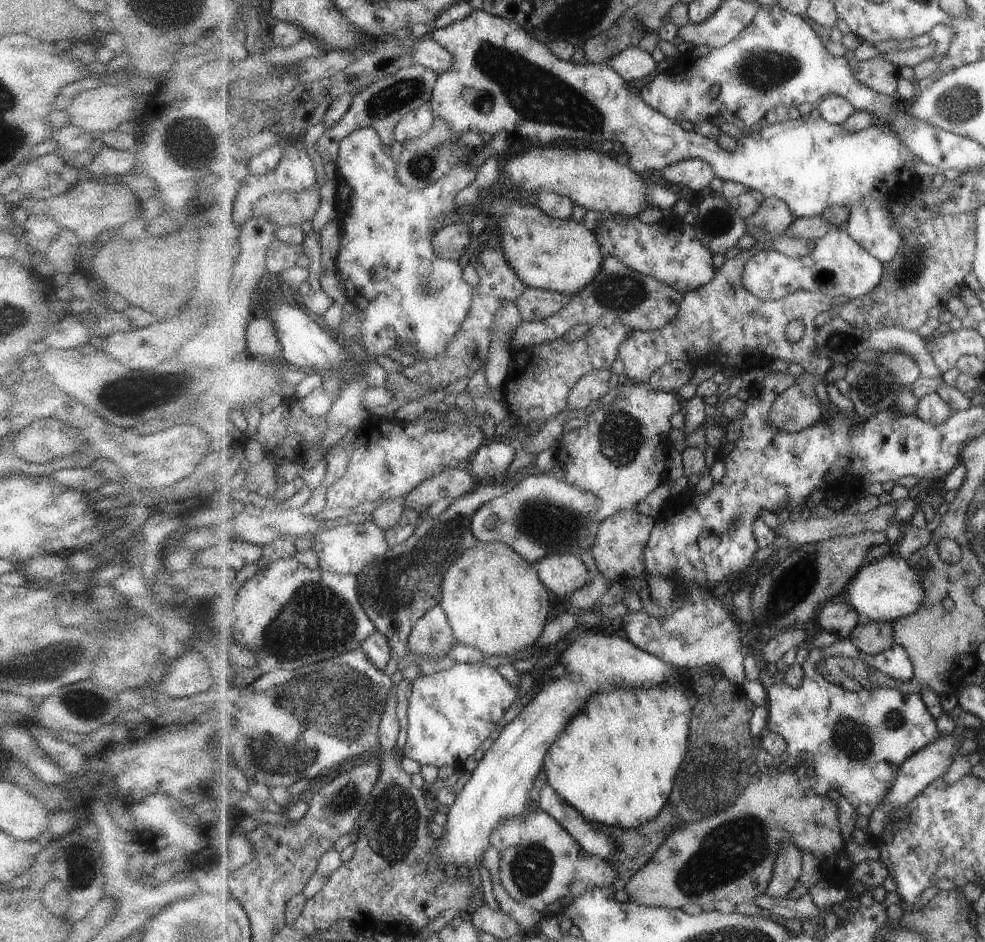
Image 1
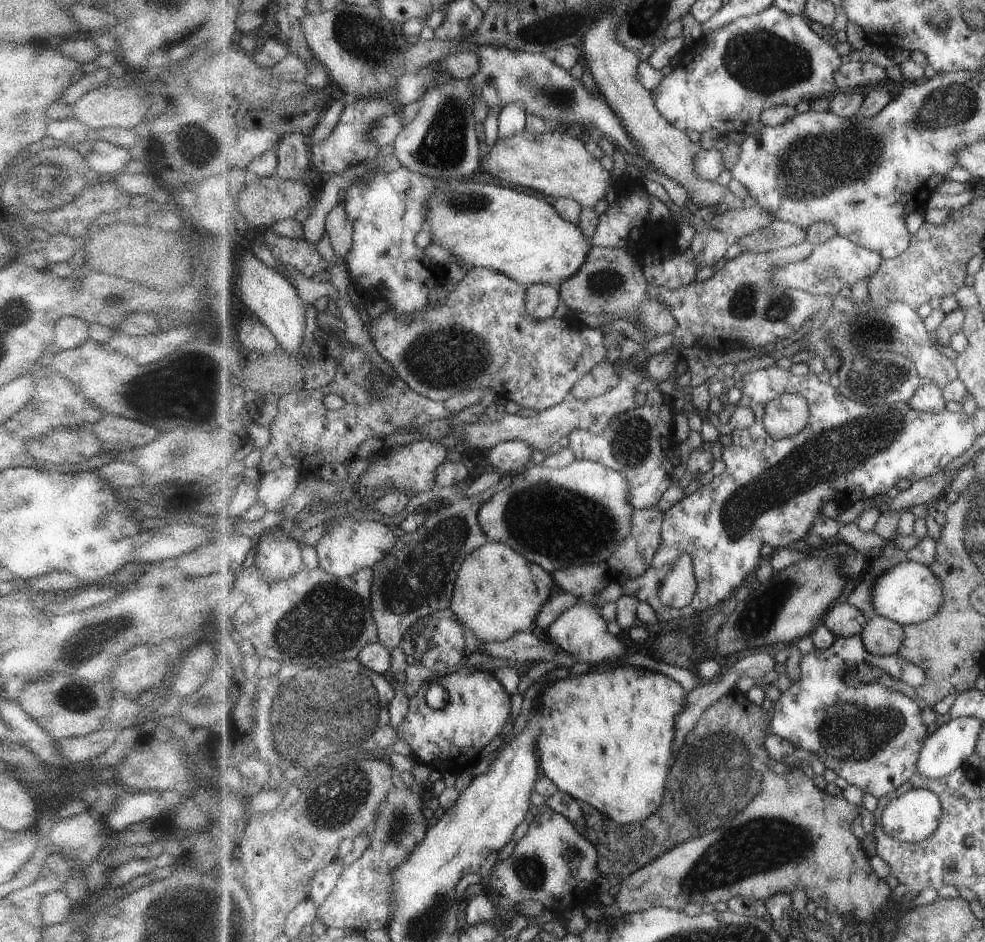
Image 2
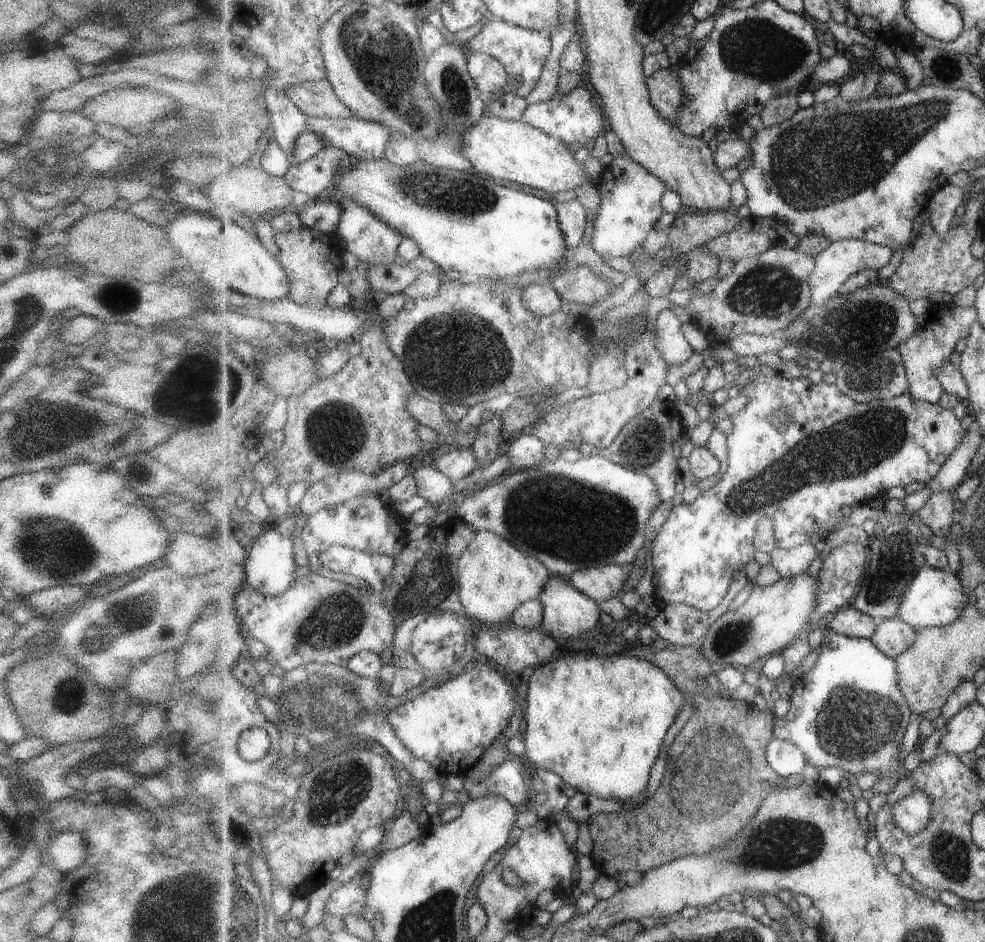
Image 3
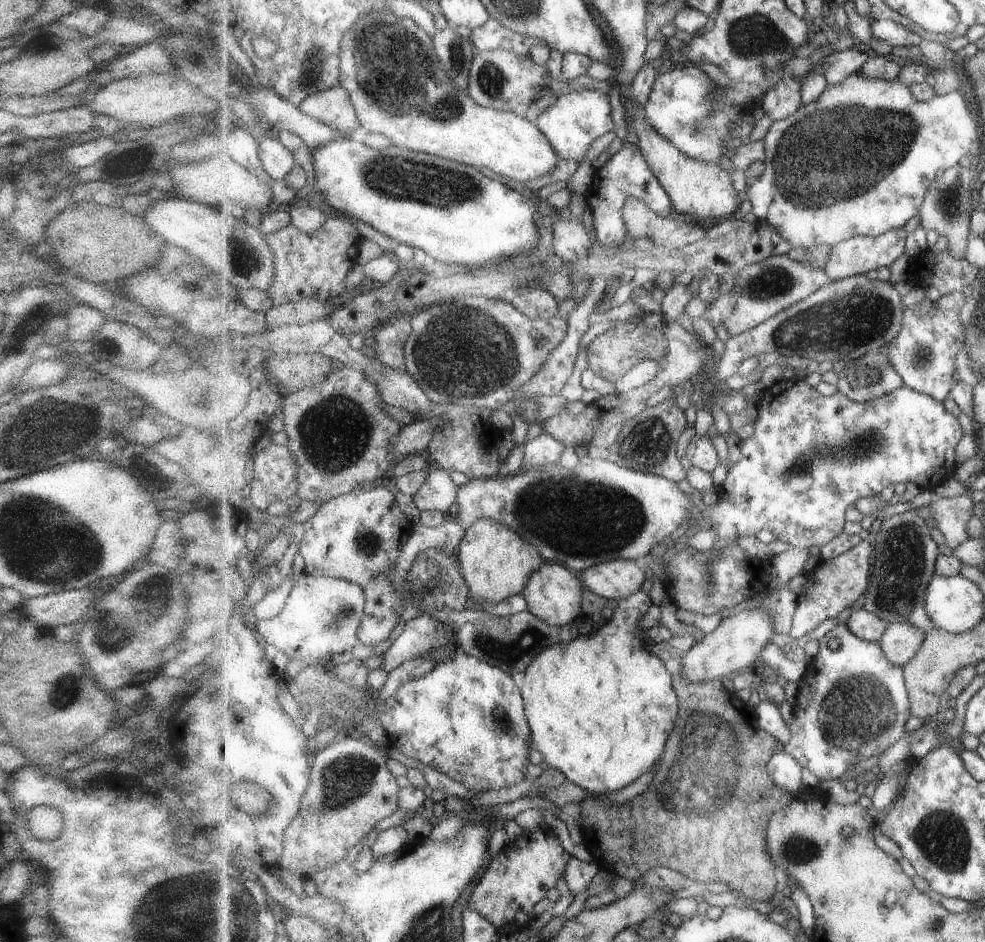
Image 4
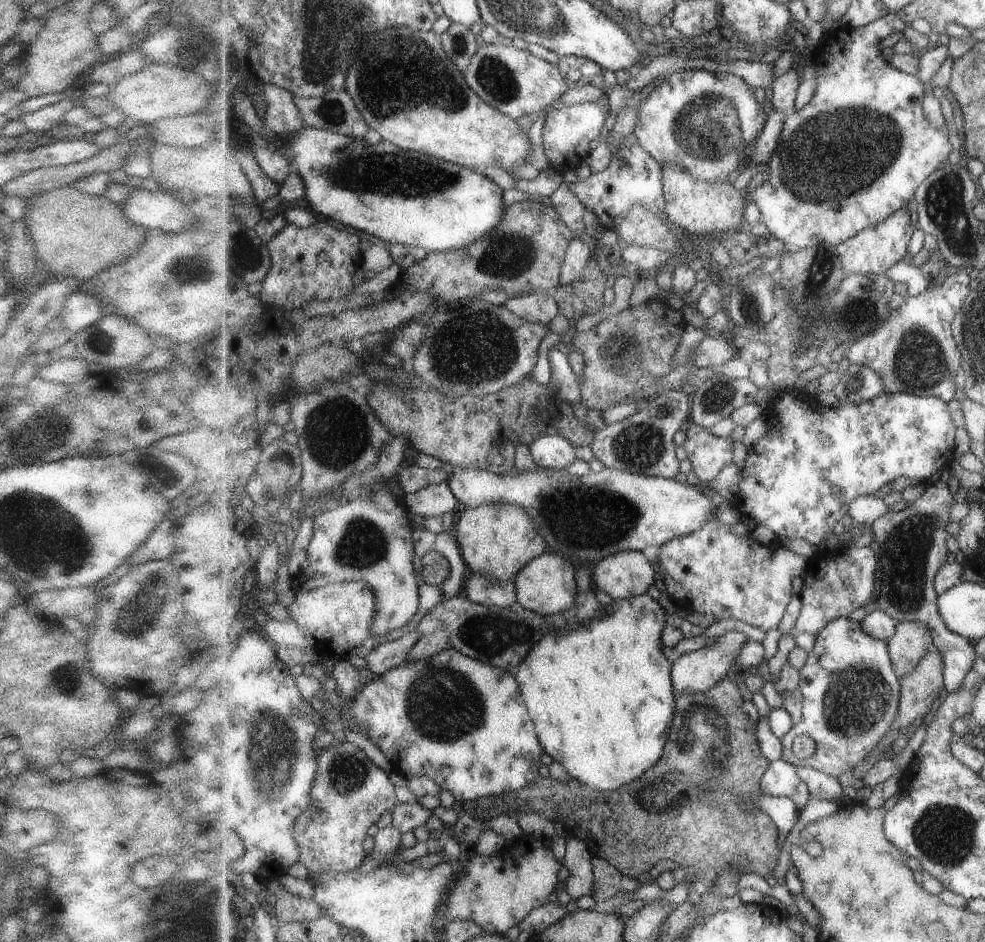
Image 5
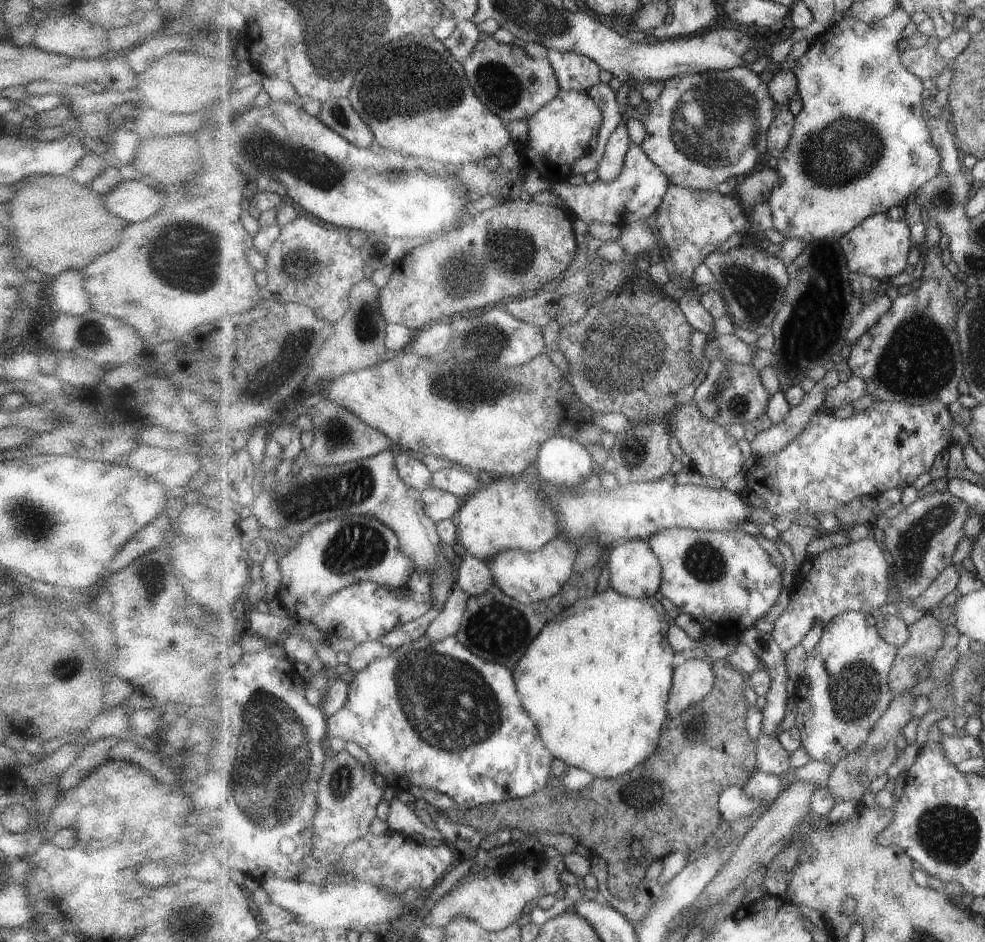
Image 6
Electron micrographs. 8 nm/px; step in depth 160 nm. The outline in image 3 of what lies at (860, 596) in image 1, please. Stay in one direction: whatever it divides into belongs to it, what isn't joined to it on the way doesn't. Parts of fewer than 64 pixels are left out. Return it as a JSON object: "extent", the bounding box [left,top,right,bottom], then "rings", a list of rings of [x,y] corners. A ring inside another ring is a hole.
{"extent":[897,564,968,629],"rings":[[[926,564],[917,572],[909,588],[905,590],[897,617],[916,629],[947,627],[961,618],[965,607],[968,606],[968,600],[968,592],[956,573],[951,573],[947,569],[929,567]]]}

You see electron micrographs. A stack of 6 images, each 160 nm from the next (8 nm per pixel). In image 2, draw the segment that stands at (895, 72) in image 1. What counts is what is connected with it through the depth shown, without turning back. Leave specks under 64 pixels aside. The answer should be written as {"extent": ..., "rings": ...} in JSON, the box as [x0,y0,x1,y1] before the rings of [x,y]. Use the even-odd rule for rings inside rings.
{"extent":[836,61,887,91],"rings":[[[850,61],[842,64],[836,72],[838,91],[853,91],[863,86],[882,85],[887,78],[884,68],[871,62]]]}

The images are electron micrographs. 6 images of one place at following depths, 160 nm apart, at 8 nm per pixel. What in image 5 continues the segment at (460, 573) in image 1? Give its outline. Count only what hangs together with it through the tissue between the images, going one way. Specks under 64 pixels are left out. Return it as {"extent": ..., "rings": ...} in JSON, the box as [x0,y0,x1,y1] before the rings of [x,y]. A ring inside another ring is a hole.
{"extent":[455,503,549,583],"rings":[[[485,503],[462,509],[458,514],[455,535],[469,571],[483,573],[502,583],[514,582],[525,565],[549,550],[548,540],[538,531],[528,510],[509,503]]]}

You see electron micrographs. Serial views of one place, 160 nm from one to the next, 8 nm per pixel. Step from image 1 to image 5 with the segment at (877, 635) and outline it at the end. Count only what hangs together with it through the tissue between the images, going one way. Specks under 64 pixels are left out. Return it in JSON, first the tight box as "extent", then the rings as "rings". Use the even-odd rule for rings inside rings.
{"extent":[888,621,934,678],"rings":[[[901,621],[888,645],[896,673],[903,678],[911,674],[932,650],[934,636],[927,625],[917,621]]]}

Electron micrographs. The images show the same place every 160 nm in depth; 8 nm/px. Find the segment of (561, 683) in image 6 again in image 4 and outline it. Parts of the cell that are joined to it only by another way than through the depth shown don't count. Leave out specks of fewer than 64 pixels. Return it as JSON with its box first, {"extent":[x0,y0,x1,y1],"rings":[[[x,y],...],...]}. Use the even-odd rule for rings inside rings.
{"extent":[522,590,680,795],"rings":[[[643,590],[637,591],[635,594],[621,599],[613,610],[612,616],[595,634],[579,635],[569,644],[557,643],[545,648],[539,652],[533,662],[525,669],[524,681],[522,684],[522,695],[525,697],[525,712],[531,724],[533,748],[538,750],[544,758],[544,766],[552,767],[562,772],[567,778],[568,783],[576,784],[586,790],[589,794],[607,795],[609,792],[621,790],[625,786],[629,786],[631,782],[635,782],[639,776],[643,776],[645,772],[653,769],[657,764],[657,760],[661,758],[663,750],[665,750],[665,742],[669,740],[669,734],[675,728],[676,720],[680,711],[678,694],[676,693],[674,680],[666,663],[659,660],[654,653],[647,650],[647,642],[642,641],[637,636],[641,632],[639,620],[645,616],[647,610],[651,610],[653,602],[651,596]]]}

